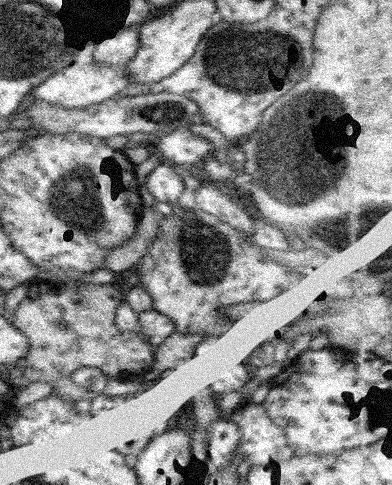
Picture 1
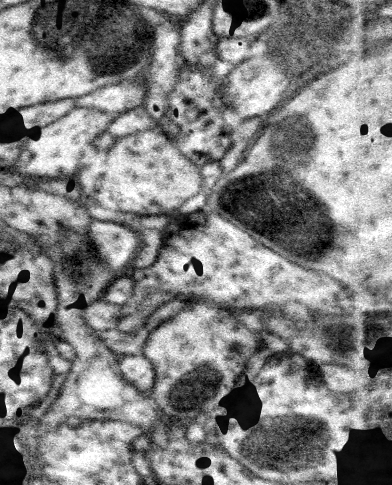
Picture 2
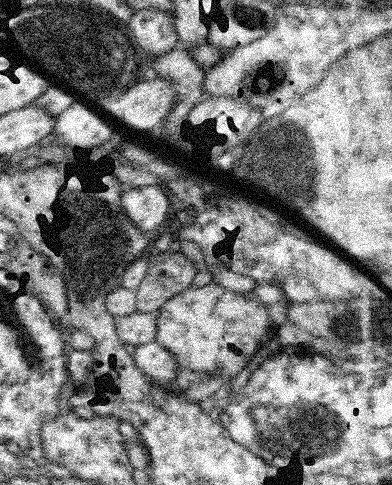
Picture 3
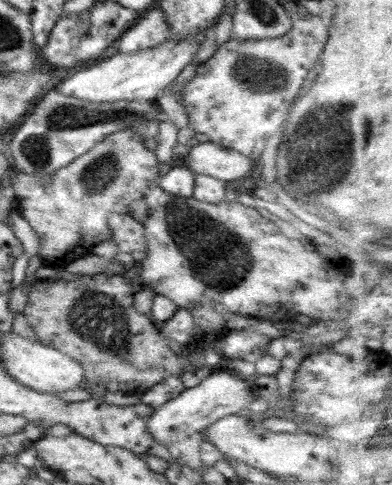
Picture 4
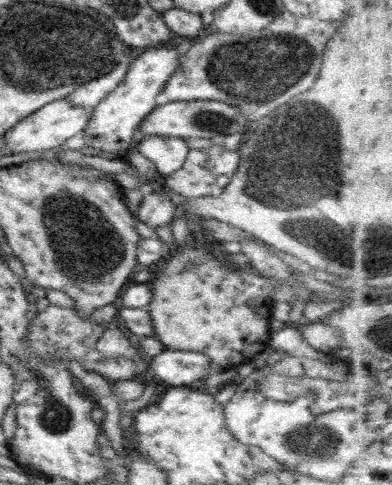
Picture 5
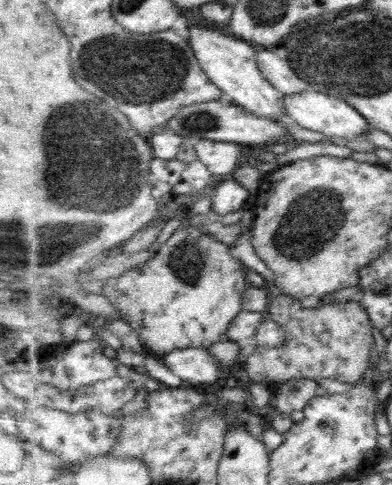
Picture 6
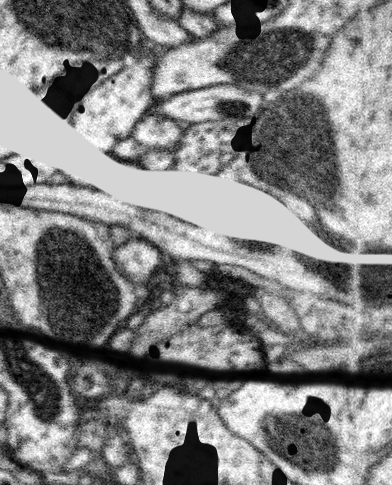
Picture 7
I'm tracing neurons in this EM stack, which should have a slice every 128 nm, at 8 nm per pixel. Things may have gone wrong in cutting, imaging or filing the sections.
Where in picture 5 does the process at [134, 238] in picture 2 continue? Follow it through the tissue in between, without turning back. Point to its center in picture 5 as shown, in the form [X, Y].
[156, 209]

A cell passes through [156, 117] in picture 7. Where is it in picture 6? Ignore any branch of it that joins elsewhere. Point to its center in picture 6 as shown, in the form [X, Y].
[221, 158]

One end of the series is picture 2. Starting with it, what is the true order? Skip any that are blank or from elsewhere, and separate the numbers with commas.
2, 3, 7, 5, 6, 1, 4

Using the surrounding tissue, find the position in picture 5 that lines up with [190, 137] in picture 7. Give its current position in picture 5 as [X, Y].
[186, 149]

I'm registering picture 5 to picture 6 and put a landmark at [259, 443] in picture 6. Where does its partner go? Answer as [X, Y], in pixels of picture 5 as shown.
[132, 443]

